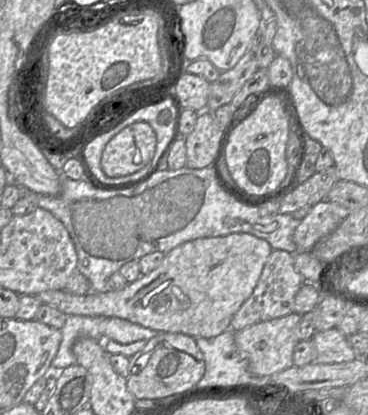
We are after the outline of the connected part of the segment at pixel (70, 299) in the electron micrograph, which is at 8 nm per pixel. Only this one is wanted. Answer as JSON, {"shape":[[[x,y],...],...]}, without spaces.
{"shape":[[[248,233],[197,238],[166,253],[159,267],[121,290],[84,295],[48,290],[37,297],[66,315],[118,317],[160,332],[216,337],[231,328],[233,316],[252,295],[272,250],[266,240]]]}

